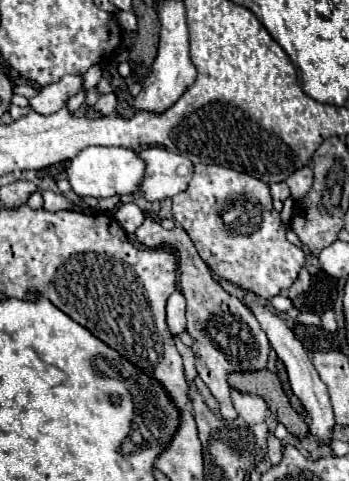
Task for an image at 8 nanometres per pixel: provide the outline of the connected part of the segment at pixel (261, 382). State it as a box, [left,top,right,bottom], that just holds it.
[227,368,307,438]

